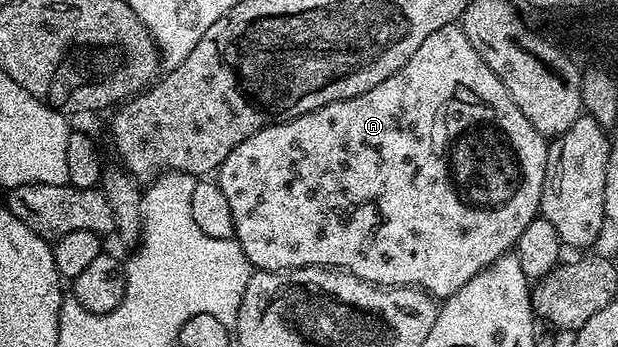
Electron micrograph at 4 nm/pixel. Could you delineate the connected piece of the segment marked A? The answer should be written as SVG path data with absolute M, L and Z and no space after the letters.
M452 24L427 37L406 64L389 76L389 80L381 80L377 88L369 88L369 92L356 98L330 102L328 106L303 114L291 122L266 126L261 132L249 136L249 140L237 144L237 148L233 148L220 164L217 181L233 211L234 239L241 244L243 255L256 271L290 272L307 267L346 270L376 288L414 288L436 300L446 300L503 254L512 253L521 232L525 232L527 225L539 214L548 145L548 139L539 134L529 120L525 120L521 108L513 104L513 96L509 96L493 68L489 68L489 64L481 60L477 48L469 44L462 25Z

